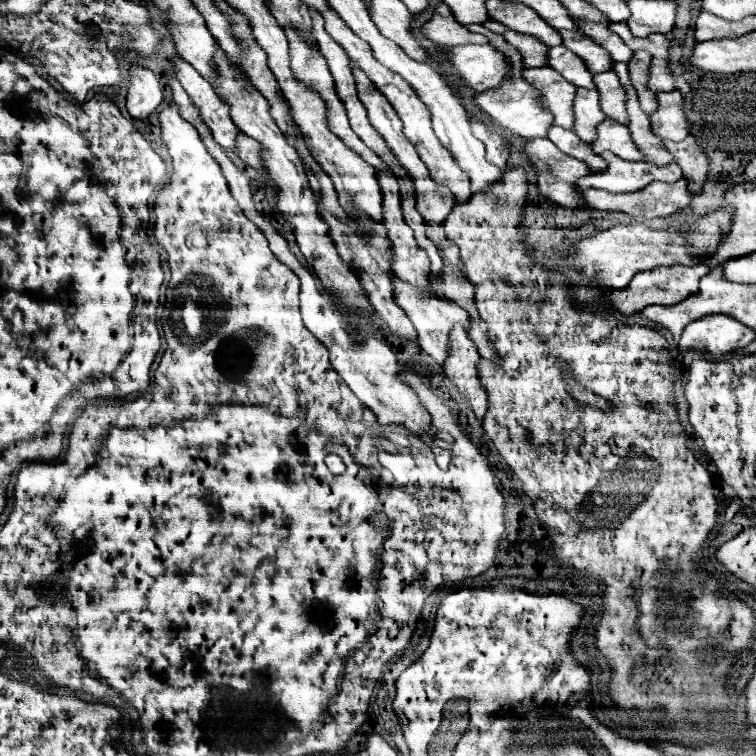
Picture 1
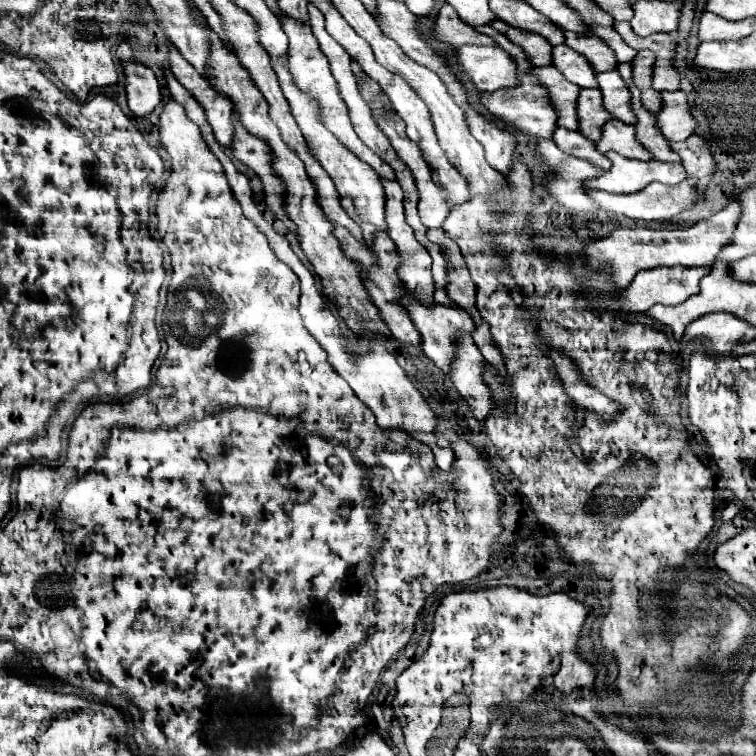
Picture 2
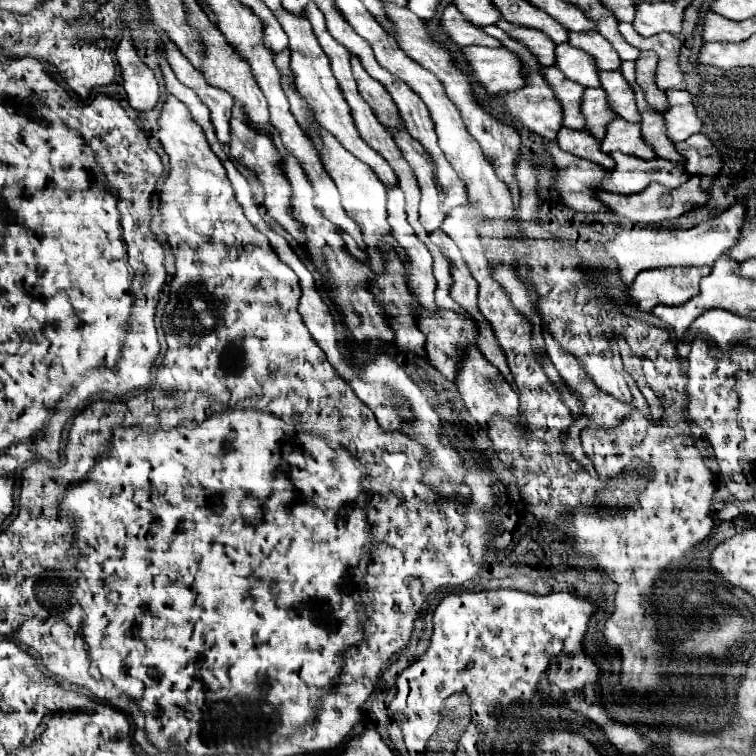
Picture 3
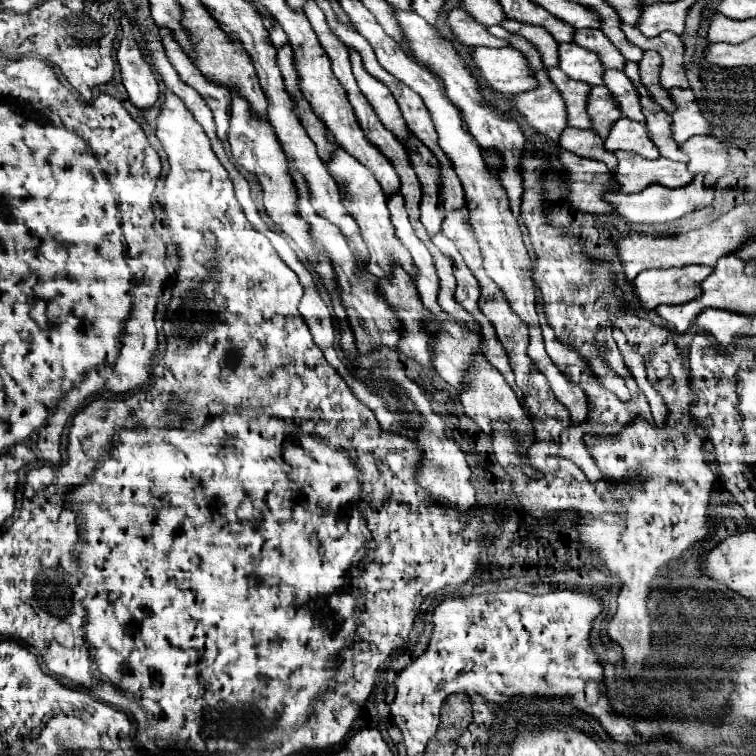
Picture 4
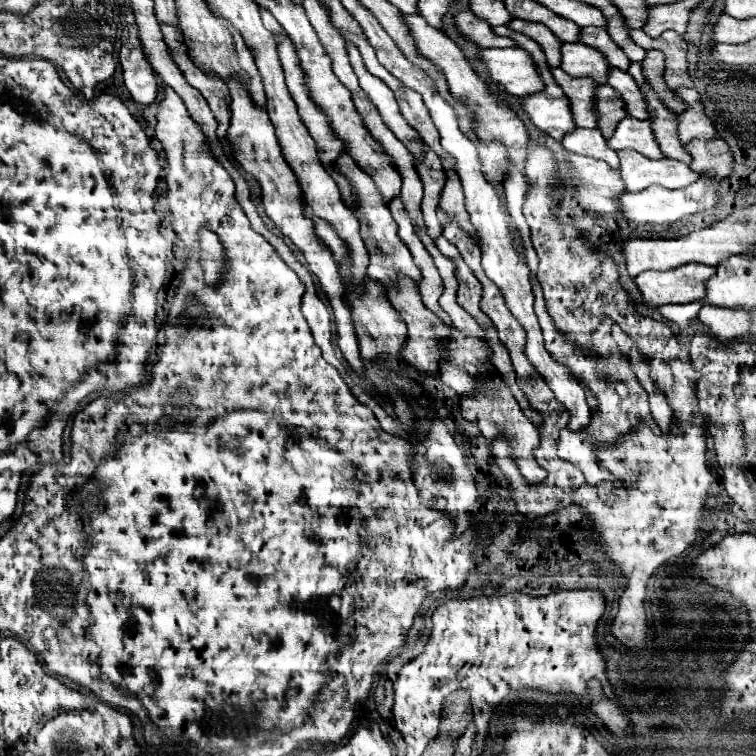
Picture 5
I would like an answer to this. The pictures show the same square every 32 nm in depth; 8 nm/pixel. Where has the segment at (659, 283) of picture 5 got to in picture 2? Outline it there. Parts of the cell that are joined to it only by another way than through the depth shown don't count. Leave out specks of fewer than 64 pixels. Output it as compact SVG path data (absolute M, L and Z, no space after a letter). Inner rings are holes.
M672 266L672 268L654 268L648 272L638 272L632 284L622 292L620 304L626 310L632 312L646 312L654 304L670 304L676 306L684 300L688 300L692 294L698 292L698 280L708 274L708 268L684 268L684 266Z

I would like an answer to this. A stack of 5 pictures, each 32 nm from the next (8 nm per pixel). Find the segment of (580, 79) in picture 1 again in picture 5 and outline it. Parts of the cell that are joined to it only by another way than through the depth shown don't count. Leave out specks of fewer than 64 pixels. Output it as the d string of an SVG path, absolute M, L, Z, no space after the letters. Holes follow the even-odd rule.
M572 42L562 46L562 66L566 74L578 78L588 76L596 80L598 84L606 84L610 64L604 60L602 52L596 52L596 48L588 48L586 44Z

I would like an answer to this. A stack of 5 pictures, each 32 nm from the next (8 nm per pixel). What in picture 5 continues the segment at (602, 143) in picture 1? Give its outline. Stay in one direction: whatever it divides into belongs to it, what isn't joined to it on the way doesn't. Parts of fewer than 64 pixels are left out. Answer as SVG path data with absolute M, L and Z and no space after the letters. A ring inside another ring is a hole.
M624 118L614 136L608 140L608 146L614 150L632 148L650 160L660 160L664 154L660 152L660 146L656 144L656 136L652 136L652 124L650 120L636 120L636 118Z

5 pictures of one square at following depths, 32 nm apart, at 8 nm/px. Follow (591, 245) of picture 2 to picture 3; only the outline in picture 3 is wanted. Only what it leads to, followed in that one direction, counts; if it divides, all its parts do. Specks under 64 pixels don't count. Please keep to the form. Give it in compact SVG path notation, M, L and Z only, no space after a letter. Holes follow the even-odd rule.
M734 204L730 210L718 214L716 218L690 228L690 230L648 230L648 228L624 228L614 240L606 246L610 258L614 258L620 266L620 276L624 284L632 284L638 272L650 268L668 268L668 266L710 266L736 244L736 236L740 236L740 224L744 224L744 204Z

